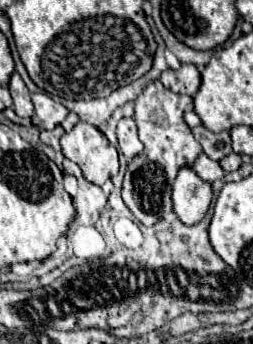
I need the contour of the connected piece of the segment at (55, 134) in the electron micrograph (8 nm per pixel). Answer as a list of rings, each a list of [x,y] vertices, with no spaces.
[[[61,125],[57,126],[55,130],[51,130],[51,132],[47,132],[47,130],[41,130],[39,138],[41,142],[47,144],[47,146],[51,146],[55,152],[59,152],[61,150],[60,139],[65,134],[65,131]]]

